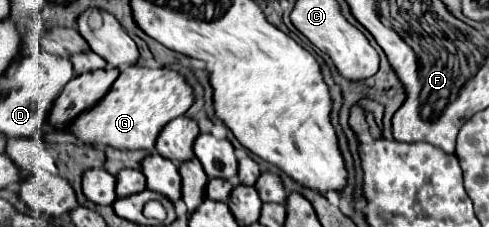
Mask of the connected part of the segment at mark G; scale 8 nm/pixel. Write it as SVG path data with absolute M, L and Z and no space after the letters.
M130 65L120 71L110 93L70 123L68 133L76 135L82 143L96 143L114 149L154 149L156 137L166 123L184 115L194 105L194 91L188 81L172 69L148 69Z

